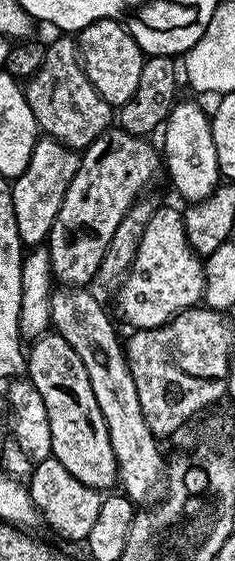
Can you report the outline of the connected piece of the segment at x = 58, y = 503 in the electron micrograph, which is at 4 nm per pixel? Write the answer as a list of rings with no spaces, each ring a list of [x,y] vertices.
[[[54,456],[39,458],[33,465],[36,466],[32,469],[32,478],[27,478],[26,484],[43,524],[48,524],[58,536],[68,541],[87,542],[90,530],[98,519],[101,490],[86,487],[86,483],[74,479],[74,475],[70,475],[70,471],[66,471],[66,467],[62,467]]]

